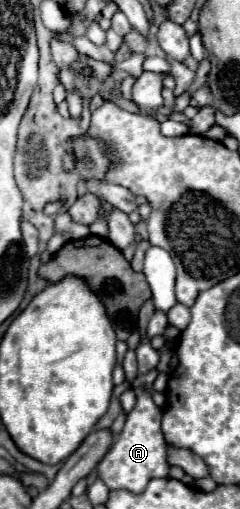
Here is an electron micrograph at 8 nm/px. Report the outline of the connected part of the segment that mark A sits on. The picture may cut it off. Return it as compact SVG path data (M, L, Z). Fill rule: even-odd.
M134 387L136 405L128 413L126 425L120 431L116 443L110 447L106 457L98 463L96 473L108 489L126 489L130 493L142 493L150 479L166 477L168 475L168 461L166 461L166 439L160 429L162 409L152 401L152 395L144 387Z

